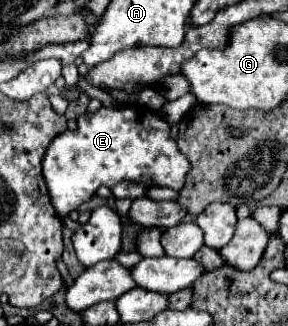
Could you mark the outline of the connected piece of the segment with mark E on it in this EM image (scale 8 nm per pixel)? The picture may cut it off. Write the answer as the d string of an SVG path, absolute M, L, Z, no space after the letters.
M127 104L127 106L117 106L115 110L111 108L99 108L95 114L83 114L79 116L79 128L65 130L59 134L47 148L45 158L43 158L43 176L51 194L51 202L57 210L59 216L67 216L71 210L87 202L101 184L105 186L115 186L121 180L131 180L131 182L145 182L145 184L155 184L155 186L167 186L173 190L181 190L185 184L185 176L191 168L189 160L179 152L177 142L169 136L169 126L157 114L155 110L143 106L143 104Z

